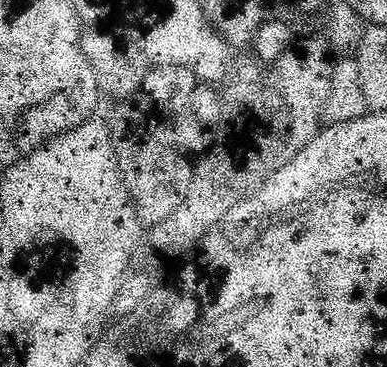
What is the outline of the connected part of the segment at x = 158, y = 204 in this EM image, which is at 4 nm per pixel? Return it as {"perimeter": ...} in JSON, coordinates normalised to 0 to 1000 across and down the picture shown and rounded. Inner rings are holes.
{"perimeter":[[[398,177],[370,215],[359,248],[300,289],[292,319],[279,322],[282,365],[292,381],[292,409],[302,452],[333,523],[333,540],[354,578],[367,616],[421,608],[432,586],[444,586],[452,564],[473,553],[483,510],[494,510],[499,452],[527,420],[563,338],[571,292],[566,253],[548,229],[519,221],[483,183]]]}

